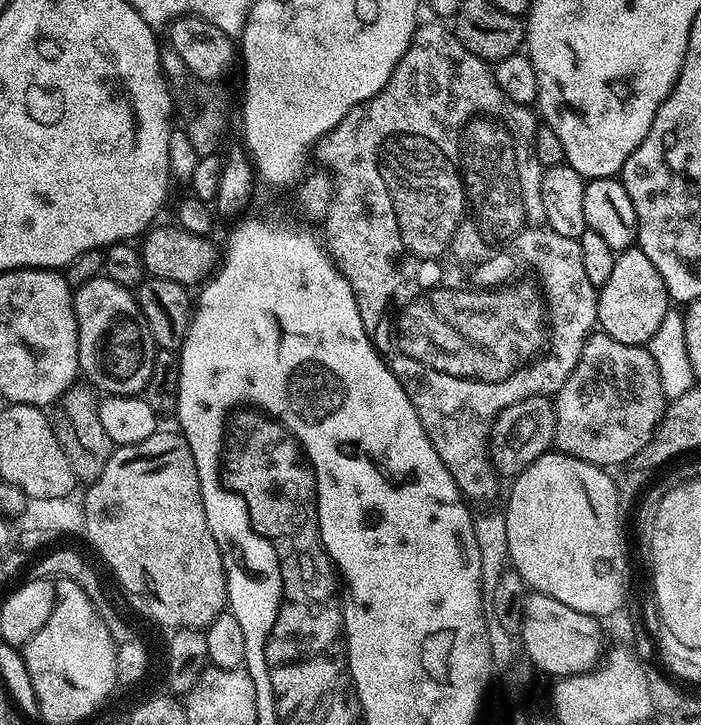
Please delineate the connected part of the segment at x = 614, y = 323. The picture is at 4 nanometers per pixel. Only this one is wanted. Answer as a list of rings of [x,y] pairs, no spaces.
[[[633,246],[619,253],[614,262],[614,270],[610,270],[610,278],[598,290],[596,297],[596,318],[599,331],[605,332],[610,338],[614,338],[623,344],[647,345],[654,338],[658,326],[662,326],[662,318],[670,311],[670,297],[666,290],[666,282],[662,282],[662,274],[658,274],[654,262],[646,258],[644,251]]]

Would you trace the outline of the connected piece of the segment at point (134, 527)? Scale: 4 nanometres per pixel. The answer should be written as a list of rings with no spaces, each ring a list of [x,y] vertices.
[[[156,431],[142,442],[119,445],[113,451],[97,480],[89,483],[82,507],[85,514],[83,535],[88,536],[96,552],[112,567],[116,580],[132,596],[144,603],[144,608],[168,630],[177,628],[207,628],[228,603],[228,579],[224,573],[222,554],[210,526],[202,502],[198,482],[198,466],[194,454],[179,431]]]

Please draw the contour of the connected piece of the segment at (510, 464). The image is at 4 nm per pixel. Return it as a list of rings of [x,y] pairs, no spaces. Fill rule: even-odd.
[[[547,395],[522,398],[496,415],[490,437],[490,455],[501,477],[514,478],[553,447],[556,438],[556,406]]]

